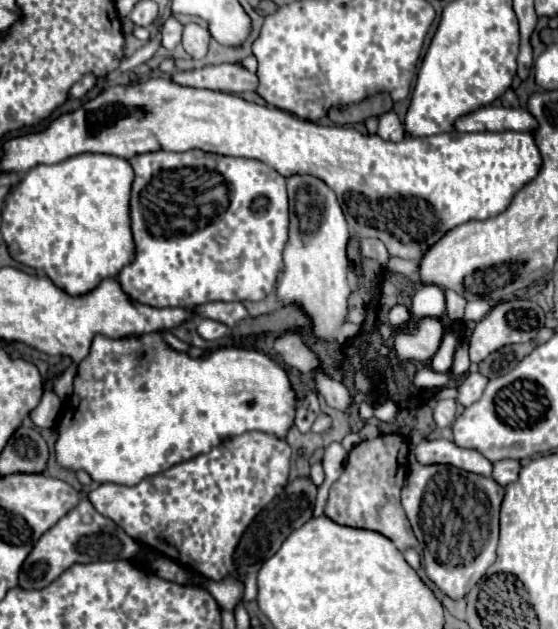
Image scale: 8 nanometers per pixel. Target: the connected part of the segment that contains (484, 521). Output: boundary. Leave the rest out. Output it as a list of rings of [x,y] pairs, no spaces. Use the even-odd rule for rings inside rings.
[[[415,462],[401,488],[401,504],[423,552],[429,580],[451,598],[463,598],[495,562],[499,538],[499,506],[505,488],[493,478],[465,472],[449,464]]]

